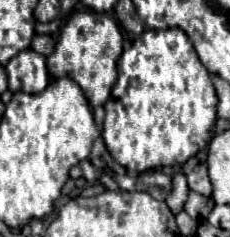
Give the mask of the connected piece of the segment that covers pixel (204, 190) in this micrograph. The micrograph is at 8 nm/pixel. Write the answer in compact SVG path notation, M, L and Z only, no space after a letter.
M199 164L189 176L189 188L193 192L199 192L201 196L211 196L213 194L213 186L211 186L211 180L209 180L209 174L207 174L207 164Z

